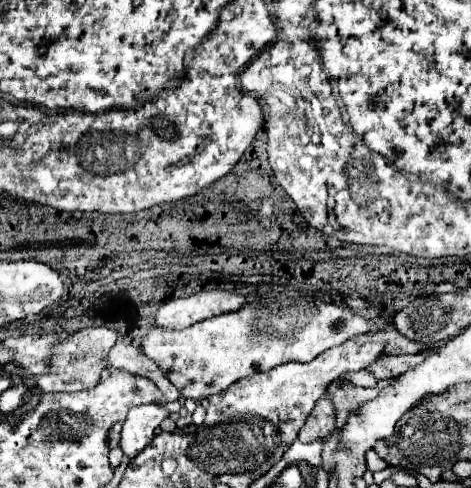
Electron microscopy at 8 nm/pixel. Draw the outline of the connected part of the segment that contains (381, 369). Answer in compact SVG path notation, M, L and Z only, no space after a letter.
M430 350L414 356L380 356L376 362L372 362L372 366L368 366L368 372L372 372L376 380L396 378L398 374L416 368L426 356L430 356Z

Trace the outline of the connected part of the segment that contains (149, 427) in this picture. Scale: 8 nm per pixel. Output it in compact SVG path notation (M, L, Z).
M142 404L130 408L128 418L122 424L122 438L120 438L120 448L124 456L136 458L152 442L154 430L160 426L164 418L168 418L168 410L154 404Z

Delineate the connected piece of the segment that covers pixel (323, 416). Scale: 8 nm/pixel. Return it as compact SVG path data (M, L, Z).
M322 396L312 414L308 416L306 424L300 428L300 440L302 442L314 442L320 438L326 438L334 430L334 408L326 396Z

